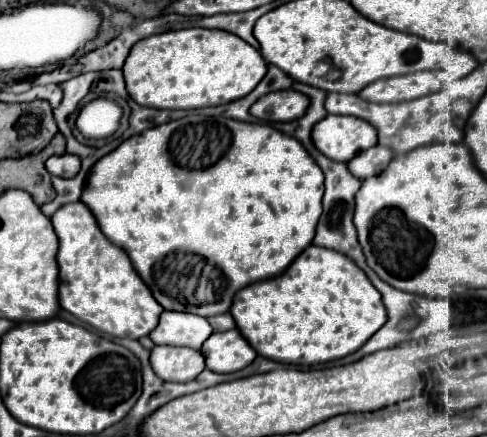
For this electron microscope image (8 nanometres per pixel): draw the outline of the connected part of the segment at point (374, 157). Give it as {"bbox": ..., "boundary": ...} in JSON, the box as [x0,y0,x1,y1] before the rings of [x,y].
{"bbox":[347,146,393,178],"boundary":[[[373,146],[371,150],[365,150],[363,154],[357,154],[351,162],[347,162],[347,166],[351,166],[351,172],[357,176],[357,178],[371,178],[379,172],[383,172],[389,162],[393,160],[393,150],[387,148],[387,146]]]}

